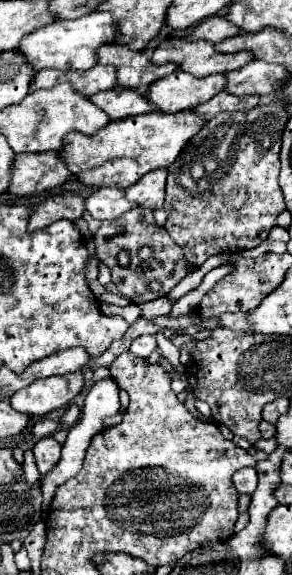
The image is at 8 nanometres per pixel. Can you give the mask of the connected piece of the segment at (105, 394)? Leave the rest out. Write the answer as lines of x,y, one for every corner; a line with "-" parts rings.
103,378
99,382
95,382
95,386
89,390
87,398
85,398
85,408
81,414
81,420
69,428
67,434
67,442
63,444
63,452
61,452
61,460
57,462
57,466
43,476
43,506
47,506
53,500
53,494
57,490
57,486
61,486
63,482
67,482
69,478
73,478
73,474
77,474
77,470
81,470
81,462
85,460
87,446
91,442
91,438
95,434
99,434
103,430
103,420
107,416
113,416
119,412
119,386
113,378

